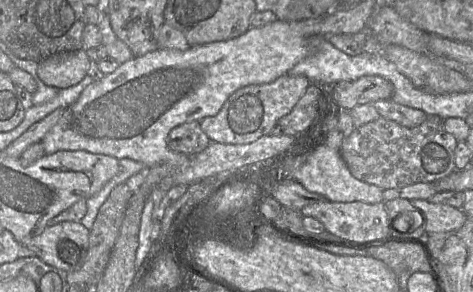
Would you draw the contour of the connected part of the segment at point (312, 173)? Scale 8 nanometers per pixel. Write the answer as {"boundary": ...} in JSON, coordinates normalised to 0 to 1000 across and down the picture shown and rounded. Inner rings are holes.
{"boundary":[[[689,493],[662,521],[634,531],[607,524],[586,548],[584,620],[613,613],[632,623],[653,658],[670,661],[702,692],[761,688],[778,699],[810,692],[810,651],[751,610],[725,548],[717,514]]]}

